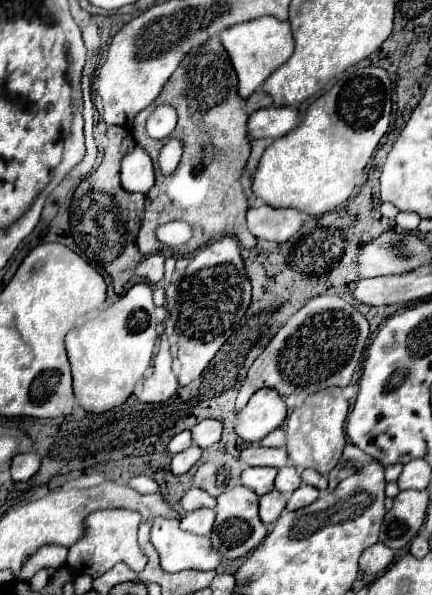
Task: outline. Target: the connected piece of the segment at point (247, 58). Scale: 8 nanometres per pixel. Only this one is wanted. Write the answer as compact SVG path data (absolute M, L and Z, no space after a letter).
M257 17L245 23L237 23L221 31L219 37L235 67L235 73L239 79L239 95L245 99L251 93L255 93L261 87L261 83L293 55L291 27L287 21L279 21L275 17Z

